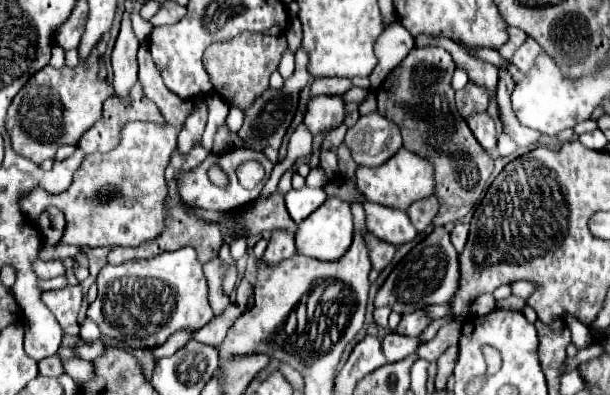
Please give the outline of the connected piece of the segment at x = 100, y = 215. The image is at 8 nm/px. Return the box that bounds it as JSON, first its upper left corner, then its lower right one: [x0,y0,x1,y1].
[19,38,193,246]

